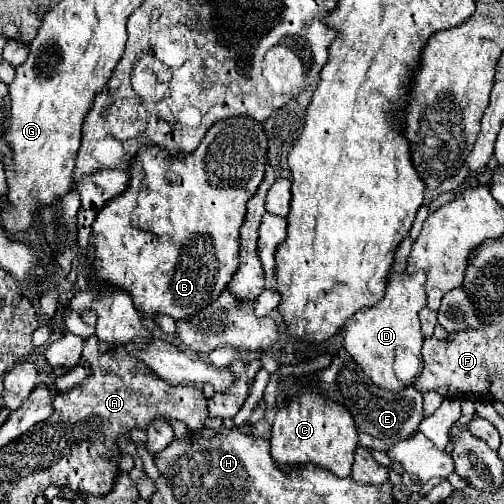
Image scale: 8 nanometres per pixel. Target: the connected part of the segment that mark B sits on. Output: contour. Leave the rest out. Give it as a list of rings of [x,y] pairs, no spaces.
[[[233,117],[227,121],[221,121],[217,125],[213,125],[207,135],[203,137],[201,145],[185,155],[185,153],[169,153],[163,151],[159,147],[143,147],[137,157],[133,159],[131,165],[131,179],[129,179],[129,187],[125,189],[123,195],[115,197],[113,201],[109,201],[97,215],[95,223],[93,223],[93,231],[89,237],[89,245],[93,247],[93,259],[89,259],[89,265],[93,267],[93,283],[97,285],[105,285],[105,287],[115,287],[115,289],[123,289],[131,295],[135,309],[143,315],[143,317],[155,317],[155,315],[169,315],[175,321],[179,319],[189,319],[193,317],[197,311],[205,309],[209,303],[213,303],[229,285],[229,279],[235,275],[237,267],[239,267],[239,227],[245,219],[245,211],[247,211],[247,201],[255,195],[259,183],[263,181],[263,173],[265,173],[265,157],[267,157],[267,137],[263,131],[263,125],[259,125],[257,121],[249,119],[249,117]]]

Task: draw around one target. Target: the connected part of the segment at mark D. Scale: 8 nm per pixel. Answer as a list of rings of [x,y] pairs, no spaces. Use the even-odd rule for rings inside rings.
[[[389,273],[385,297],[367,309],[361,309],[345,323],[345,349],[359,363],[363,373],[381,389],[403,391],[417,381],[421,373],[423,335],[419,311],[425,307],[425,275]]]

